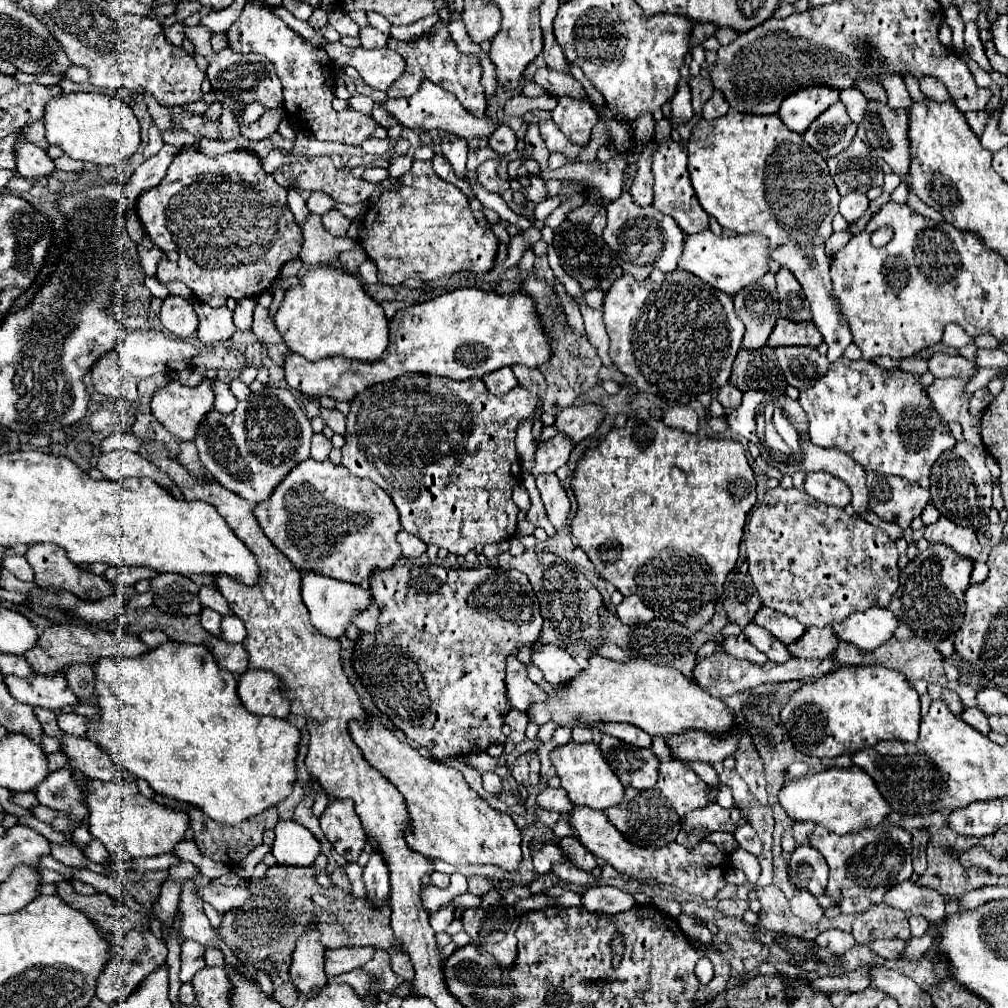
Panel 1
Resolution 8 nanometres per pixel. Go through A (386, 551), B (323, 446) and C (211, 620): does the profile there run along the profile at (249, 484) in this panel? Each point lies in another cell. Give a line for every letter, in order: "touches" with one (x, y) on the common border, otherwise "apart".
A: touches (281, 482)
B: touches (310, 444)
C: apart

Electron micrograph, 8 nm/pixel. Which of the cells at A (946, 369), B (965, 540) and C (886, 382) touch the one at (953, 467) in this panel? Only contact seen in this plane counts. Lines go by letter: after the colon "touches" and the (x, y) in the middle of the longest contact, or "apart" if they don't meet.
A: apart
B: touches (958, 524)
C: touches (938, 456)

